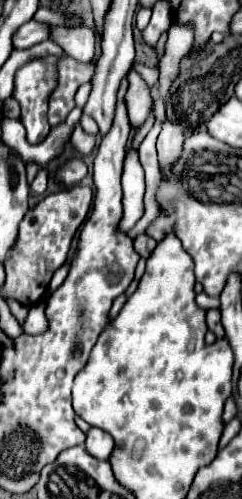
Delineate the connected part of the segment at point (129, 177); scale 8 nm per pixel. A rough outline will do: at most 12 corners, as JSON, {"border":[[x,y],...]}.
{"border":[[128,146],[122,174],[128,232],[144,214],[144,168]]}

